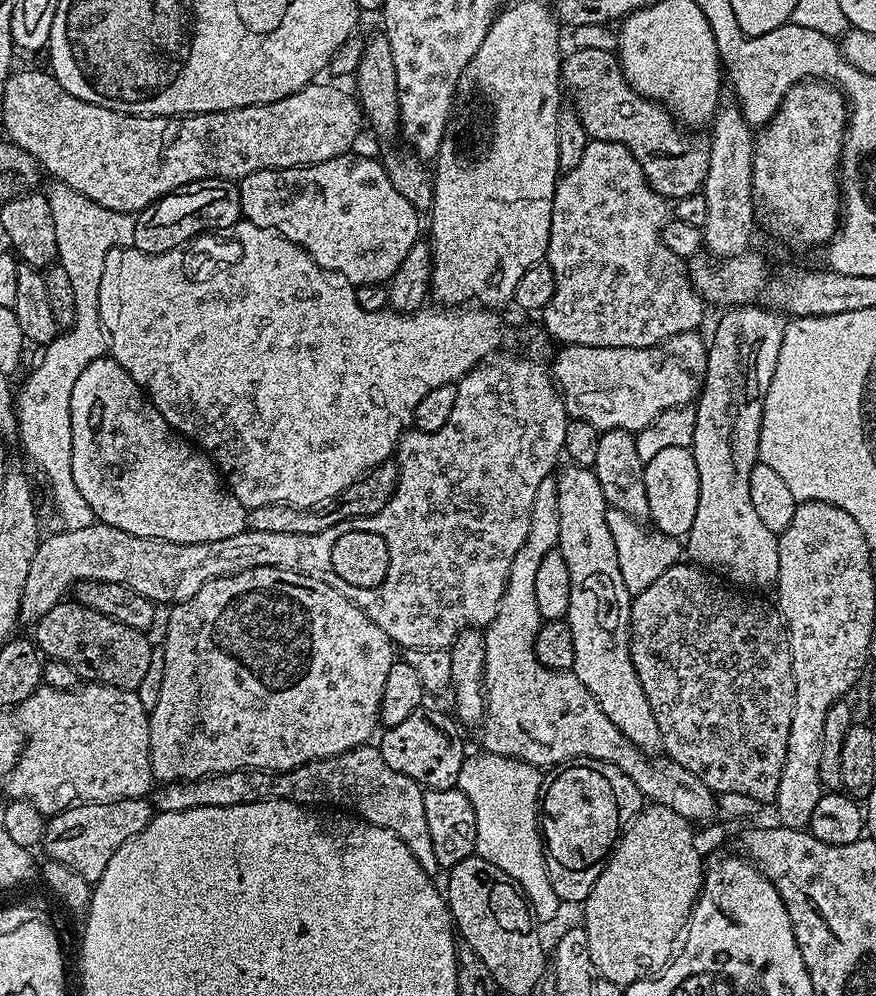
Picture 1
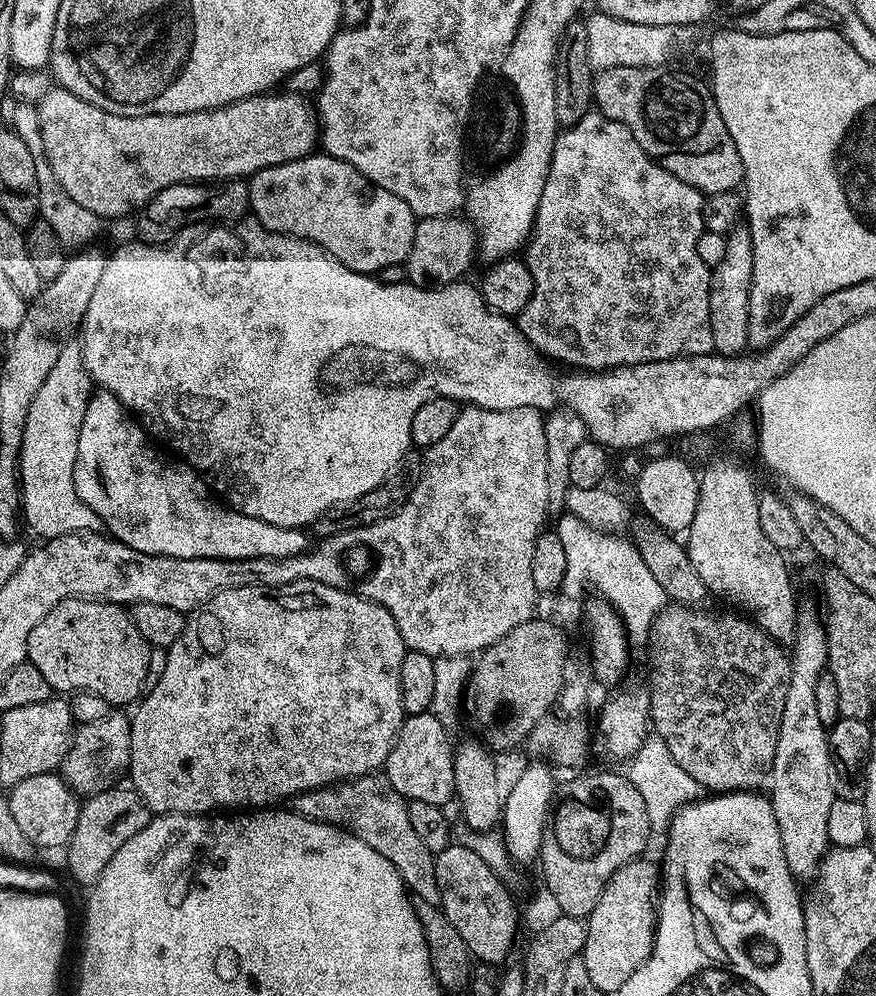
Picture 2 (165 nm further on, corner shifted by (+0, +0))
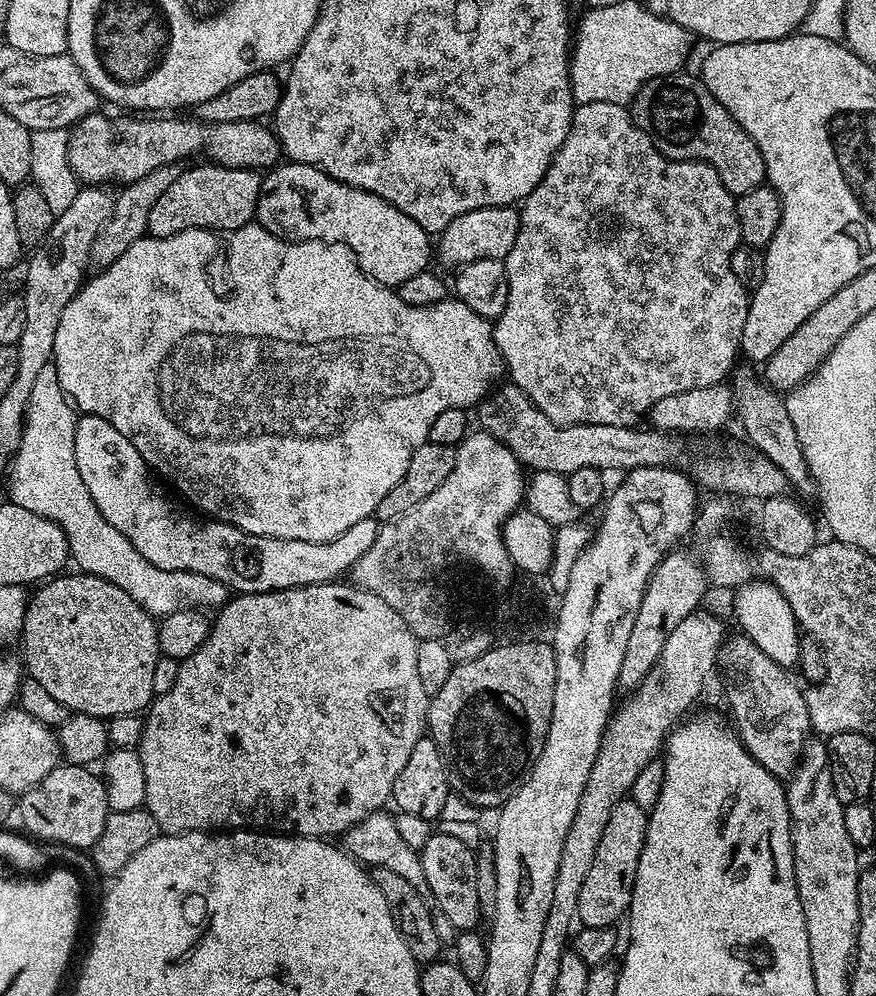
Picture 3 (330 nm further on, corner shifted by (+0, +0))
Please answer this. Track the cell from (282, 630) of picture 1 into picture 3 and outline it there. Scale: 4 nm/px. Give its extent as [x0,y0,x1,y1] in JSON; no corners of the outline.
[138,582,430,838]

